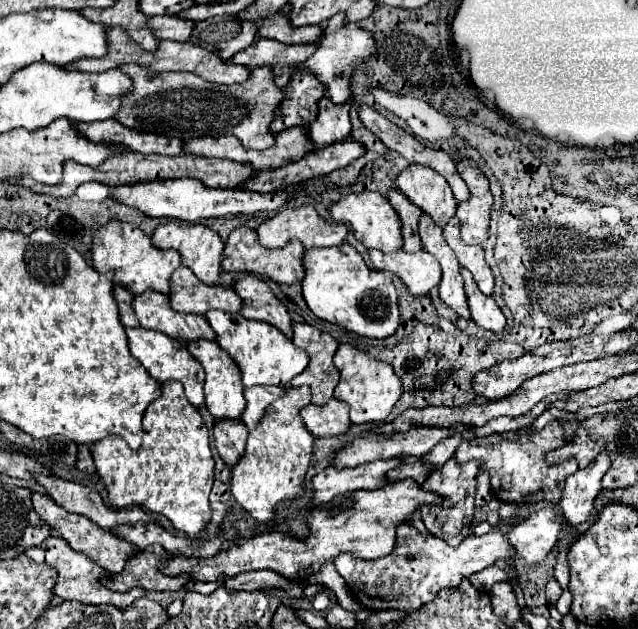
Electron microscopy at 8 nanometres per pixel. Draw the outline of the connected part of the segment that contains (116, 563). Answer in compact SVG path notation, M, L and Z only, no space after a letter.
M33 492L33 510L39 514L39 518L55 532L59 534L61 538L67 540L67 544L77 550L77 552L83 552L87 554L93 562L97 562L101 568L105 568L107 572L121 572L121 568L125 566L127 558L131 552L135 552L137 548L133 544L127 544L125 540L119 540L117 536L111 536L111 532L103 532L95 522L79 516L79 514L71 514L67 512L65 508L59 508L49 494L39 494L39 492Z

